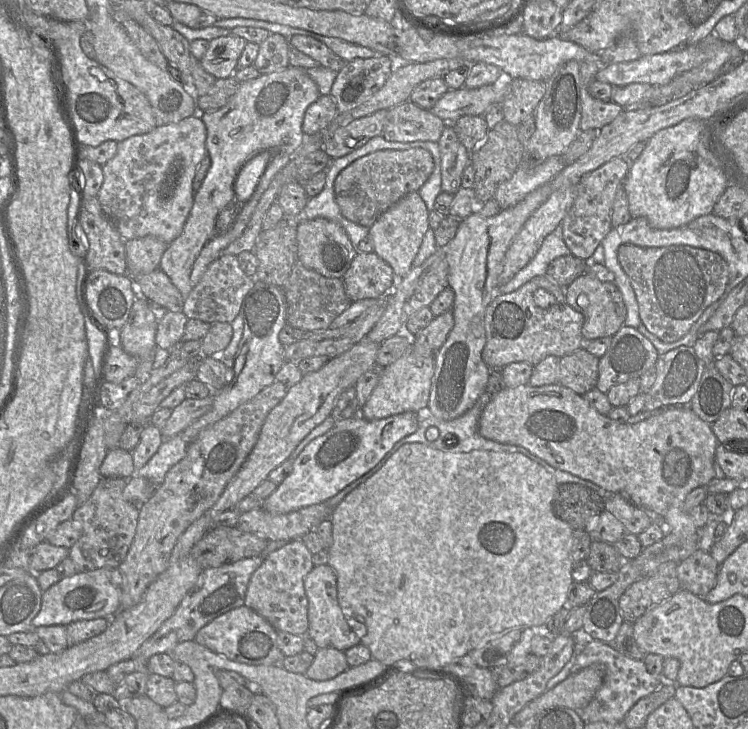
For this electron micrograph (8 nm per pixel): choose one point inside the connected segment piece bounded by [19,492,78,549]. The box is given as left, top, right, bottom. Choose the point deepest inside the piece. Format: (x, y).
(39, 531)

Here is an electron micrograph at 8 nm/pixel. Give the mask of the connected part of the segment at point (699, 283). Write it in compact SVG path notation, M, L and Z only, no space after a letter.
M622 244L618 260L636 294L645 327L664 342L675 342L687 334L703 311L724 293L729 267L718 253L688 245L640 247Z

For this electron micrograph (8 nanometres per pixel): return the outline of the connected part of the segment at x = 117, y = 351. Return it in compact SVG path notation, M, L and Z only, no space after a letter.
M109 345L103 362L102 380L119 383L135 375L138 360L126 353L121 345Z

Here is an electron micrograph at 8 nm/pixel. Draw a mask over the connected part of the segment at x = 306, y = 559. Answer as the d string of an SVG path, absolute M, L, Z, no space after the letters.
M301 539L289 541L268 554L250 578L244 605L265 618L277 631L307 635L308 599L304 579L315 566L312 558L313 554Z

